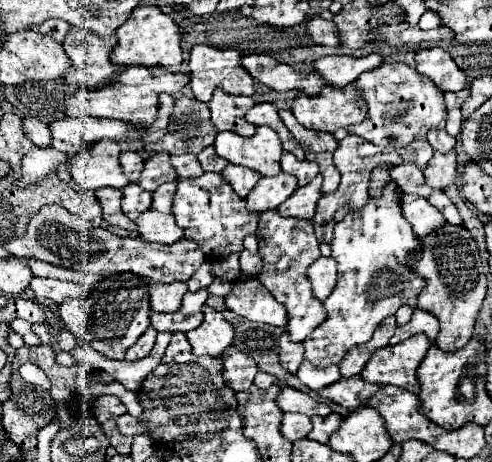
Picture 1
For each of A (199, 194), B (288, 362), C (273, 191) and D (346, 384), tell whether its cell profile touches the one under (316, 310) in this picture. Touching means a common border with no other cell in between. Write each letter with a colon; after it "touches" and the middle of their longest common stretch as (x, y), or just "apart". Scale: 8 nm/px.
A: touches (257, 224)
B: touches (290, 339)
C: touches (267, 210)
D: apart

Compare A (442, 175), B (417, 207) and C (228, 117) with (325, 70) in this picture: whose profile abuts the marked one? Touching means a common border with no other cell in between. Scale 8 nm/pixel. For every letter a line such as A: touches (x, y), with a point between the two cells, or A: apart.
A: apart
B: apart
C: apart

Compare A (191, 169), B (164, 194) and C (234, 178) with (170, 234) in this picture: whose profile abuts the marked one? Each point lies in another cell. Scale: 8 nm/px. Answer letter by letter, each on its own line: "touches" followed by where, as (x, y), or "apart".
A: apart
B: touches (159, 211)
C: apart

